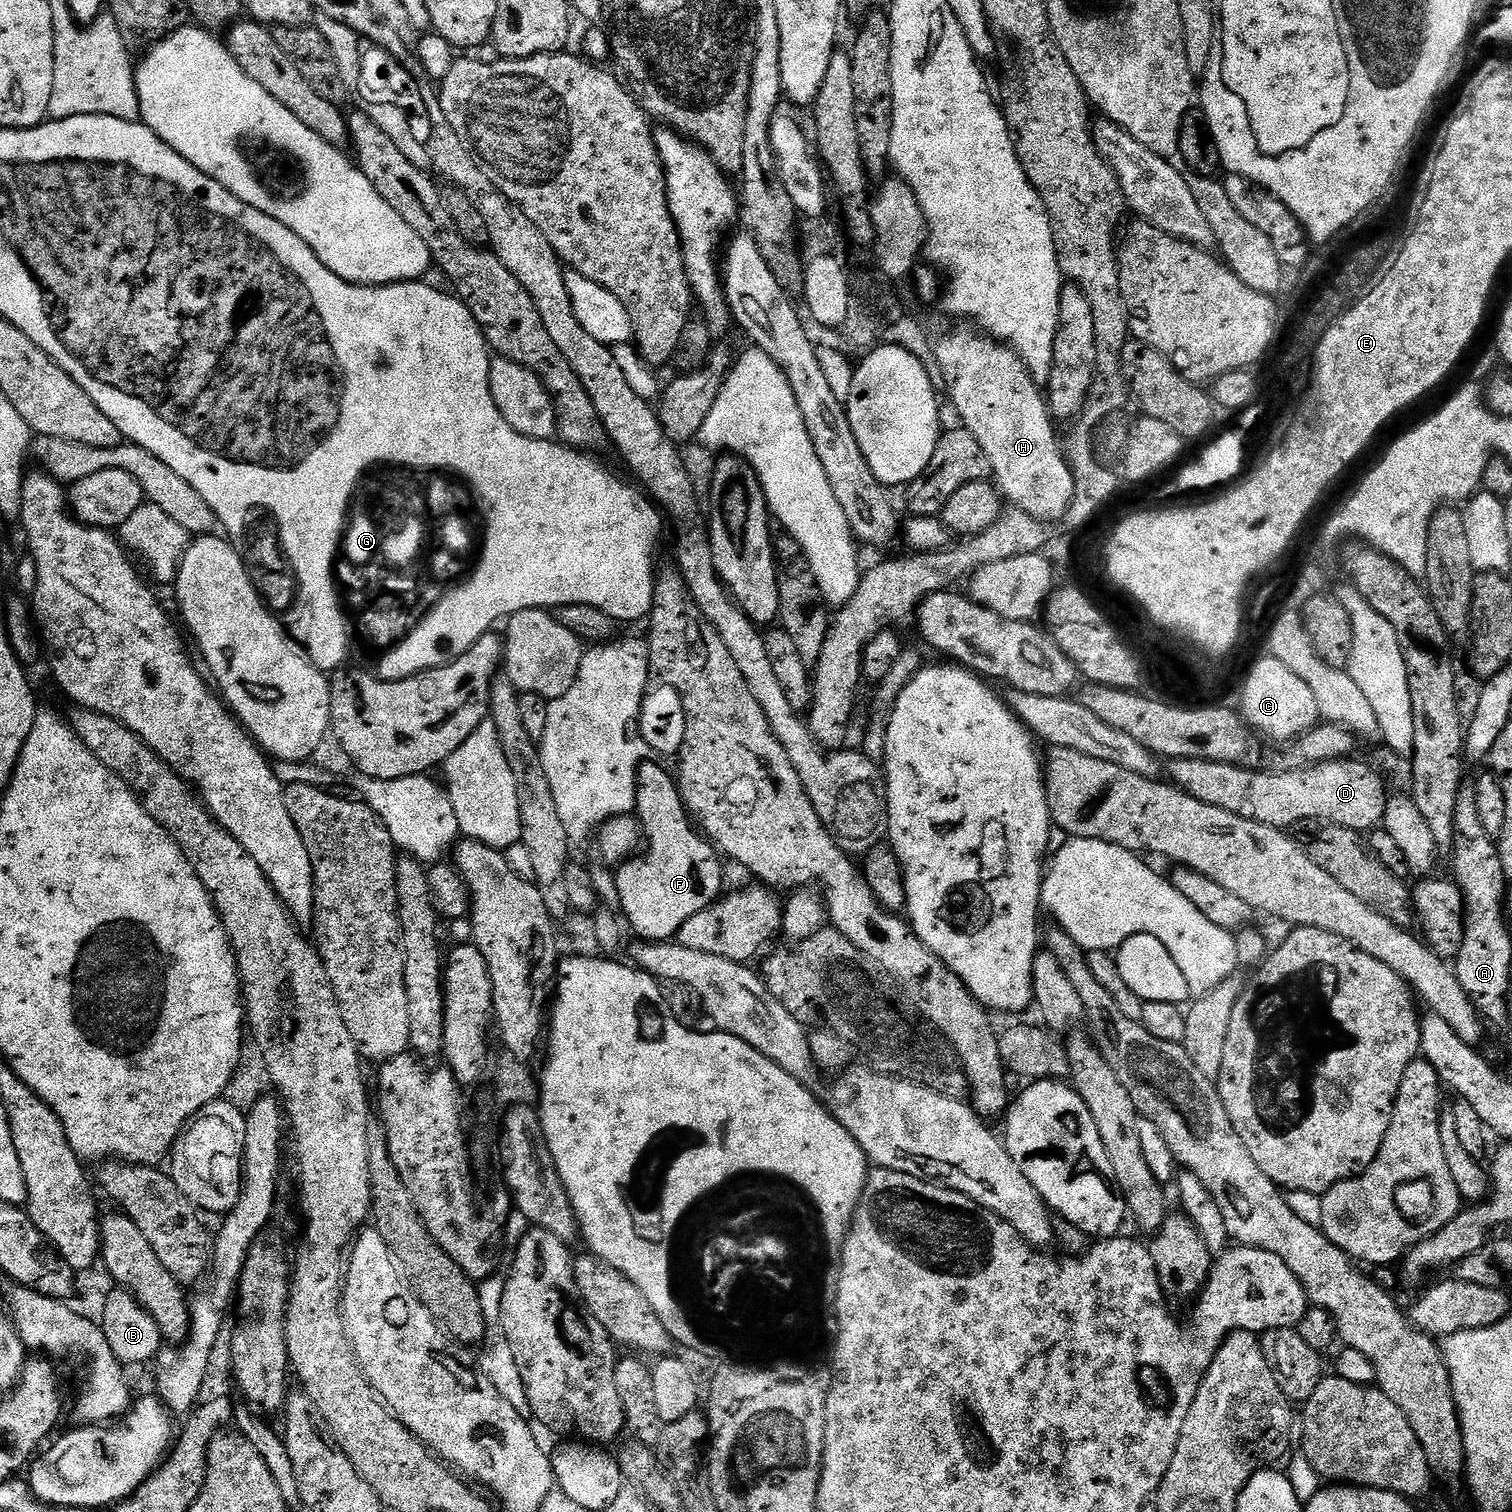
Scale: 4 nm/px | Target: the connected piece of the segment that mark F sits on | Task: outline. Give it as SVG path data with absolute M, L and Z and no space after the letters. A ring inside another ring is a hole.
M644 762L637 770L634 811L644 829L646 847L615 869L614 896L620 899L623 919L626 924L628 919L641 941L668 942L678 934L682 922L721 899L724 868L720 865L721 853L694 827L673 773L671 776L652 763Z

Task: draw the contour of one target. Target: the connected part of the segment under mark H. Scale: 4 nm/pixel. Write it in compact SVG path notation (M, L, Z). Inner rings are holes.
M956 327L960 328L952 328L934 340L934 364L940 367L940 372L948 383L948 396L960 415L959 423L970 434L974 434L974 438L978 438L978 446L982 446L986 454L994 483L1001 497L1011 507L1022 510L1041 522L1063 521L1072 505L1076 483L1068 468L1068 461L1064 459L1058 436L1056 440L1057 425L1052 419L1052 413L1048 411L1048 402L1041 385L1026 370L1020 355L1008 345L993 340L975 327Z

